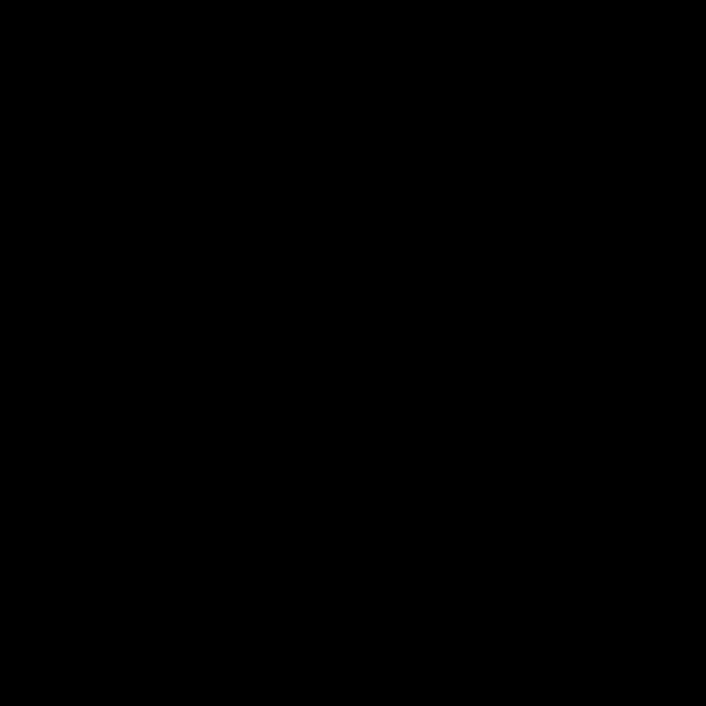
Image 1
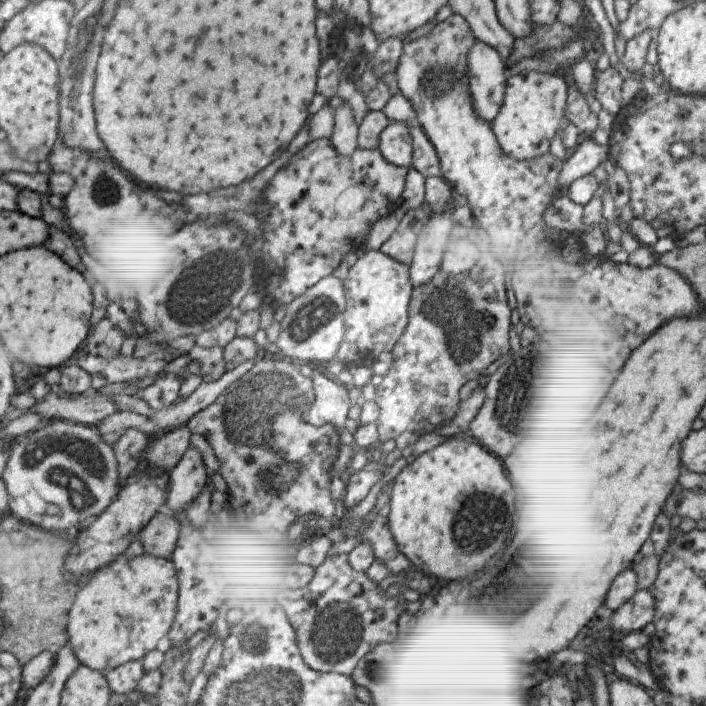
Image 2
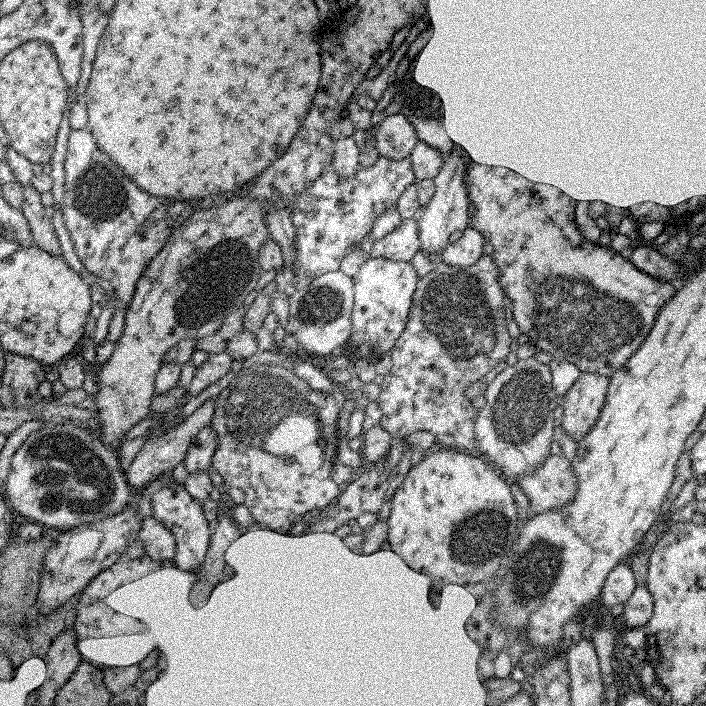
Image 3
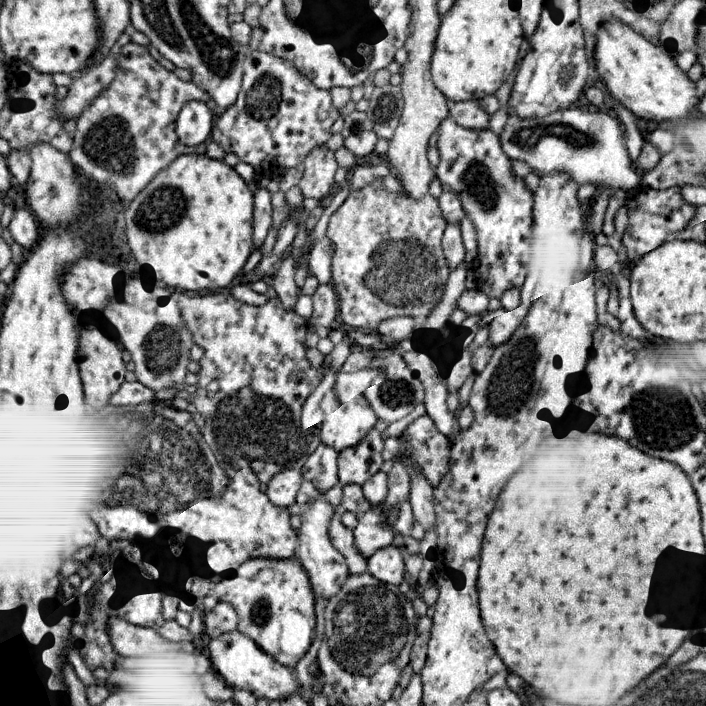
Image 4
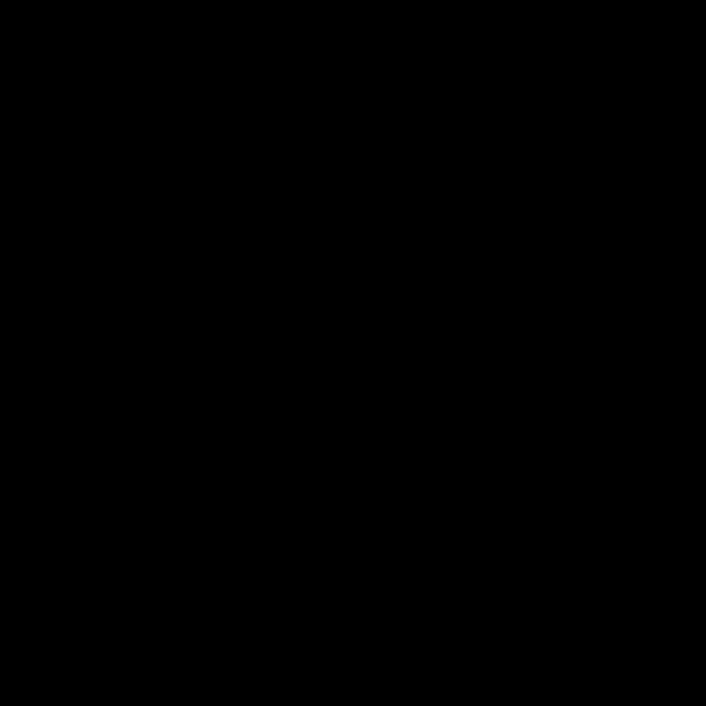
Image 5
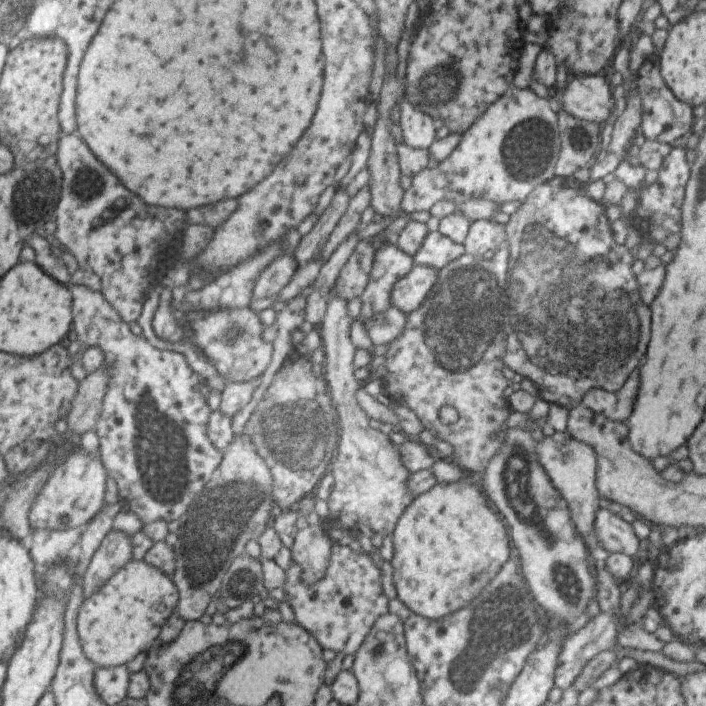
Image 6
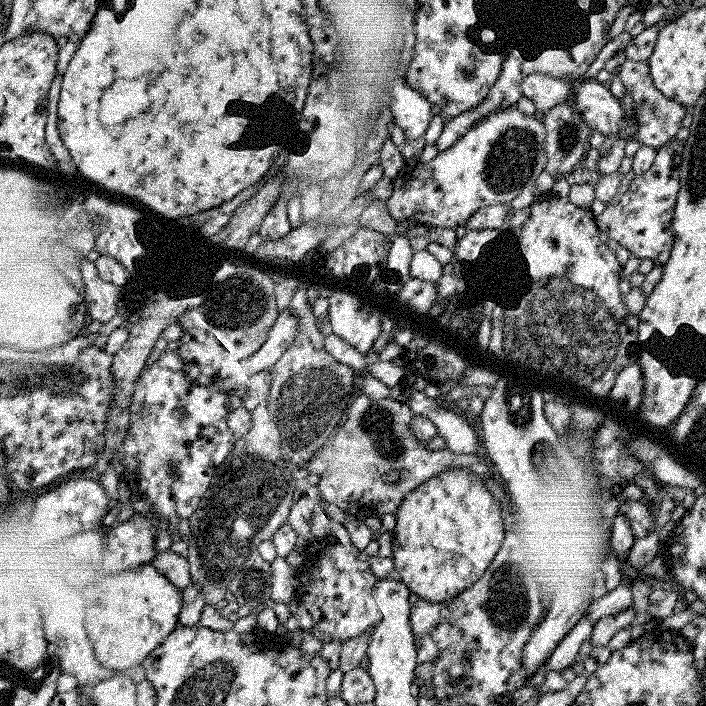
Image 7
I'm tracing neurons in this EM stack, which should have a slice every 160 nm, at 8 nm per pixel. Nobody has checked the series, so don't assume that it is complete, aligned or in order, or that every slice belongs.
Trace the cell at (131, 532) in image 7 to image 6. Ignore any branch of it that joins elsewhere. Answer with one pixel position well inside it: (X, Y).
(114, 551)

